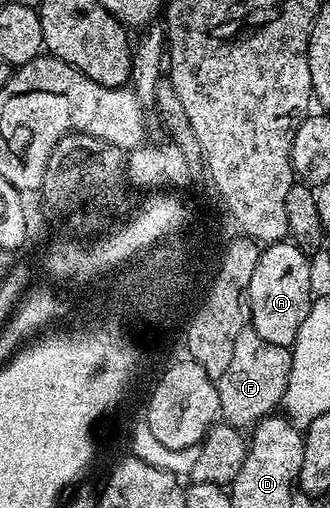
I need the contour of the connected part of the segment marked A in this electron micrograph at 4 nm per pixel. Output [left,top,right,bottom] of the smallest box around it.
[250,242,313,348]

